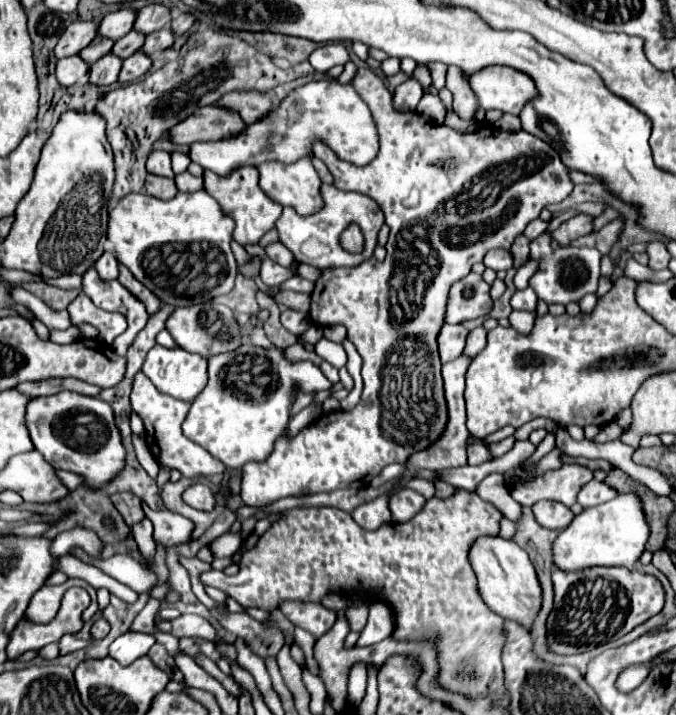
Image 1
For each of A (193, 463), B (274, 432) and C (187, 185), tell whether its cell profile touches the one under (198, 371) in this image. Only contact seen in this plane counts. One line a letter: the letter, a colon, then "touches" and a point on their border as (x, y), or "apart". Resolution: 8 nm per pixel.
A: touches (160, 391)
B: touches (205, 384)
C: apart

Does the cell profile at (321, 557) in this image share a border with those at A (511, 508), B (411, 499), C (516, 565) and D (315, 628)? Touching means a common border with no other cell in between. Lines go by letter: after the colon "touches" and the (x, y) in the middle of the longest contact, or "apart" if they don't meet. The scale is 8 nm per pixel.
A: touches (489, 502)
B: touches (413, 516)
C: touches (476, 579)
D: touches (297, 599)

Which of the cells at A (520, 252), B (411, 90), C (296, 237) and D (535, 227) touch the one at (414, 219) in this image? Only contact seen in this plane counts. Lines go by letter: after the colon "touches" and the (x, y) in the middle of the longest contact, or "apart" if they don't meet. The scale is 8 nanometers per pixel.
A: touches (514, 240)
B: touches (396, 108)
C: touches (347, 266)
D: touches (529, 223)

